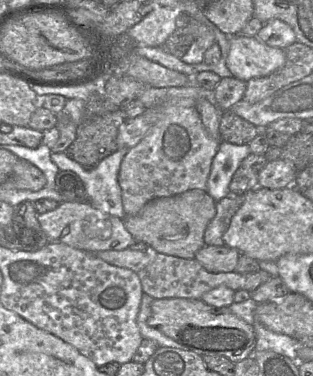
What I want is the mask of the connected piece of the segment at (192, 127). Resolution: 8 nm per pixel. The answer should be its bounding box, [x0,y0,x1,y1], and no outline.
[118,105,220,216]

